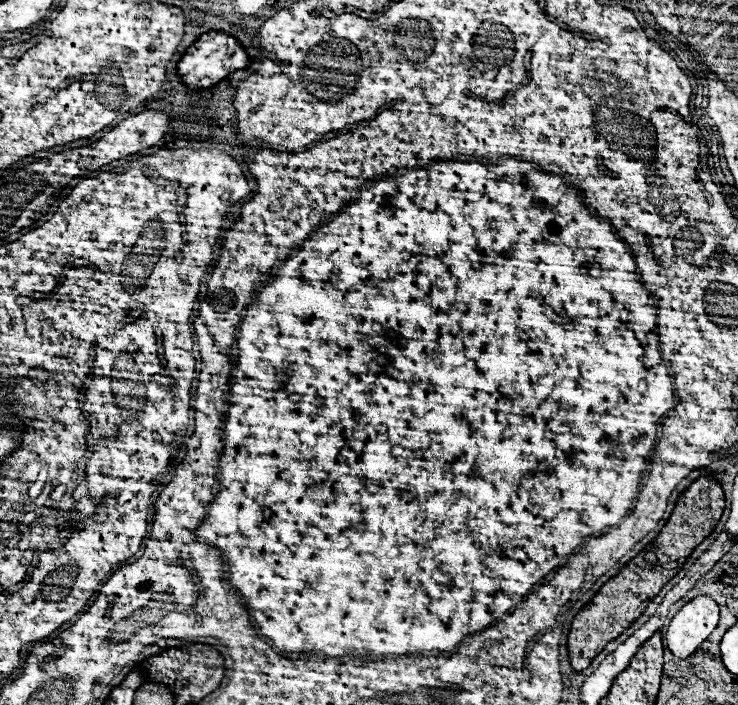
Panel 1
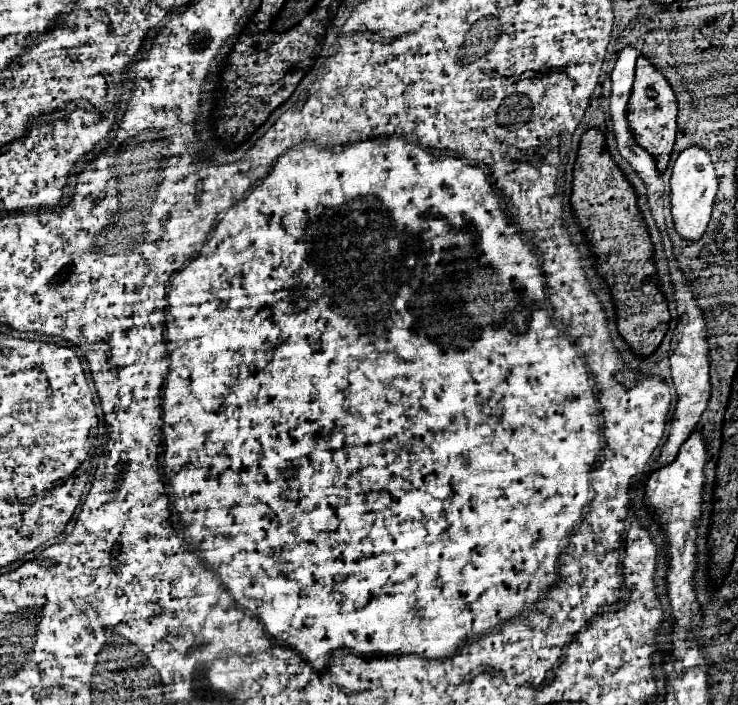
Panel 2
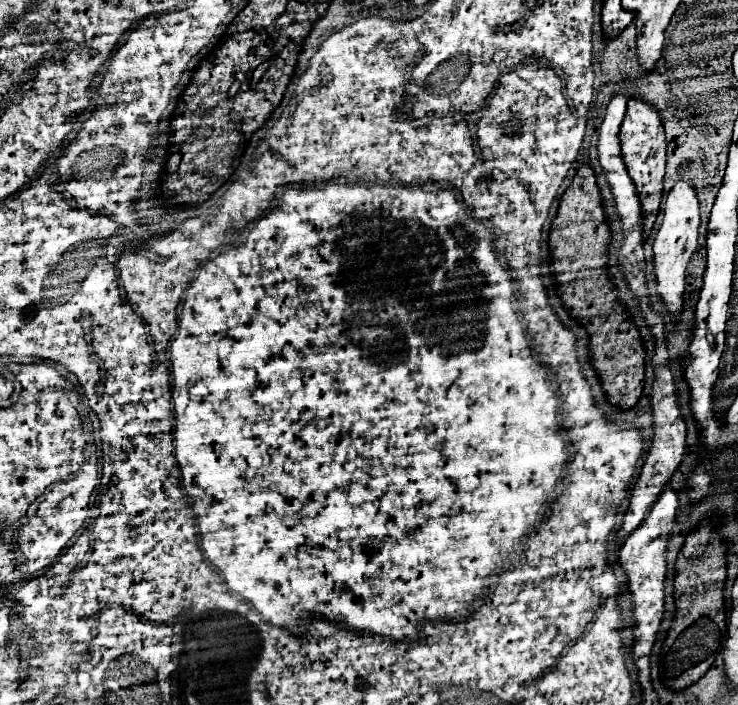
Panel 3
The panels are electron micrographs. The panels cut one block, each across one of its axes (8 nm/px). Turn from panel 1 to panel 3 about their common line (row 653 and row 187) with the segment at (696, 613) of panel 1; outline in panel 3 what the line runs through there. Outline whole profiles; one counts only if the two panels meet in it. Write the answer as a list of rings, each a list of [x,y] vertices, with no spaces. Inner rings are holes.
[[[678,180],[672,190],[666,196],[666,210],[664,210],[664,222],[658,230],[658,236],[654,240],[654,272],[658,280],[658,296],[662,296],[668,312],[674,316],[672,322],[678,320],[678,314],[682,312],[682,294],[684,294],[684,272],[688,268],[688,262],[692,254],[698,248],[698,230],[700,230],[700,202],[696,196],[694,186],[688,180]]]

